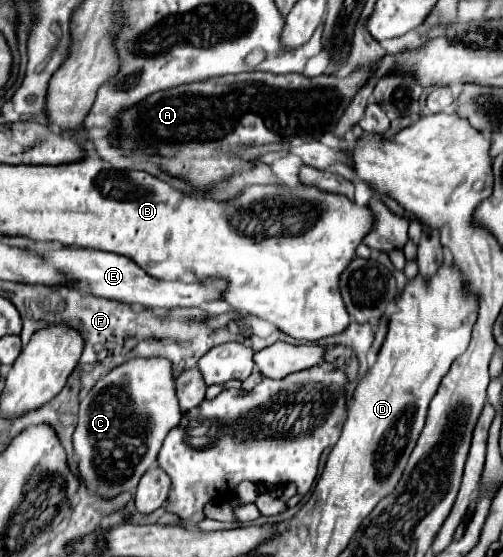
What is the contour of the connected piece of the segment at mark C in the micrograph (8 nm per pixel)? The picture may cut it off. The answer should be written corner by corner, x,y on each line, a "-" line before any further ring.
133,358
131,362
113,368
79,404
73,450
79,456
77,470
85,488
105,500
137,488
137,512
155,512
167,500
171,482
163,470
151,466
155,464
163,438
179,424
179,420
181,408
175,396
171,364
165,358

